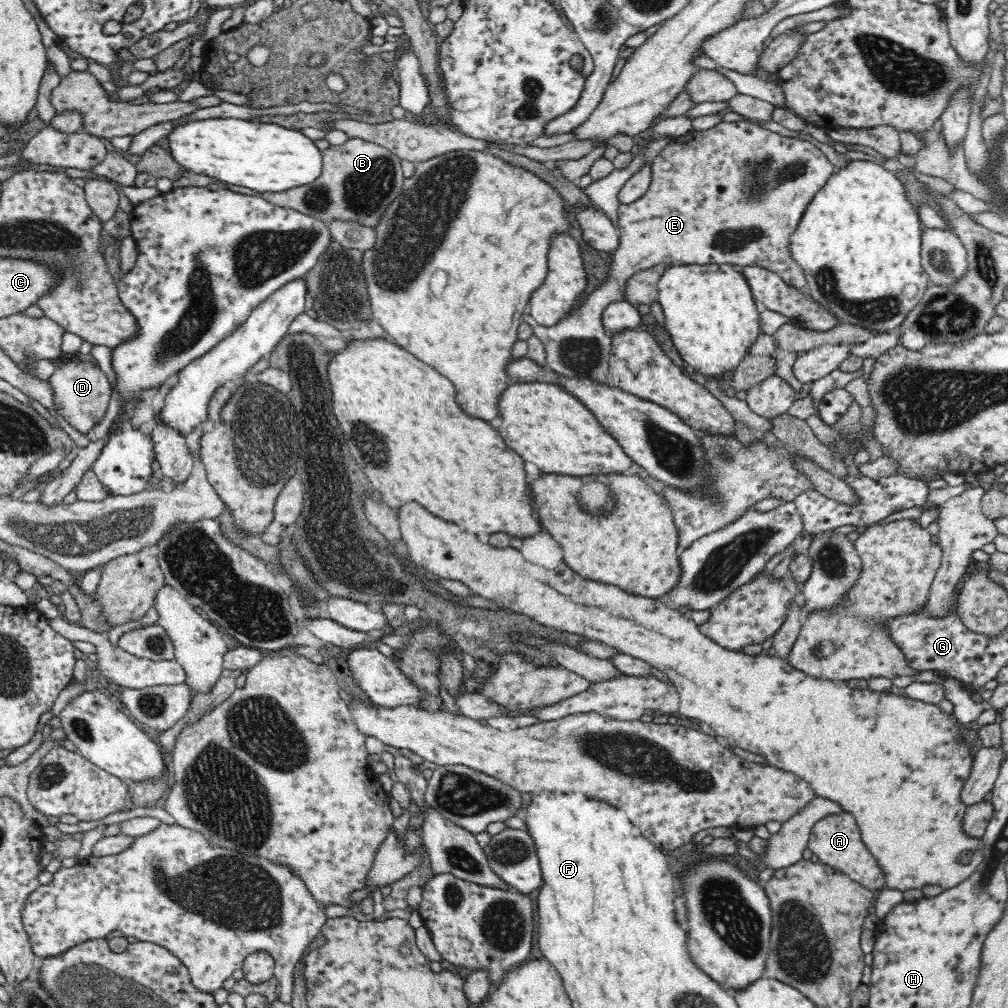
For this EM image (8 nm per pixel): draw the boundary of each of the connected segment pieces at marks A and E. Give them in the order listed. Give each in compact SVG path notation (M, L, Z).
M842 810L838 814L822 817L811 828L807 847L816 854L820 863L836 867L867 889L874 891L886 887L884 871L862 840L858 823L852 813Z
M736 121L736 122L720 122L707 130L696 131L692 129L684 137L676 137L672 139L652 160L652 178L648 190L644 193L642 198L634 200L630 204L621 204L618 208L618 226L620 236L620 246L611 255L611 273L605 278L603 285L592 291L592 294L586 298L586 301L580 308L576 308L572 314L563 318L558 324L554 326L540 326L536 325L533 328L534 335L536 335L542 343L544 343L544 350L546 355L545 366L562 376L568 378L591 378L598 382L607 382L609 378L609 354L611 352L611 336L606 334L604 325L602 325L601 314L612 301L622 300L624 296L624 286L632 274L646 270L656 265L670 264L670 262L683 262L685 265L711 265L711 264L730 264L738 267L742 266L759 266L767 268L775 272L784 279L784 282L799 288L804 294L809 294L808 283L802 267L792 258L790 248L790 237L792 232L796 230L798 222L802 219L804 210L808 206L808 202L814 198L816 192L824 186L824 182L831 177L836 168L828 161L818 147L813 145L810 141L798 139L794 137L781 136L776 132L772 132L760 125L751 123L750 121Z

